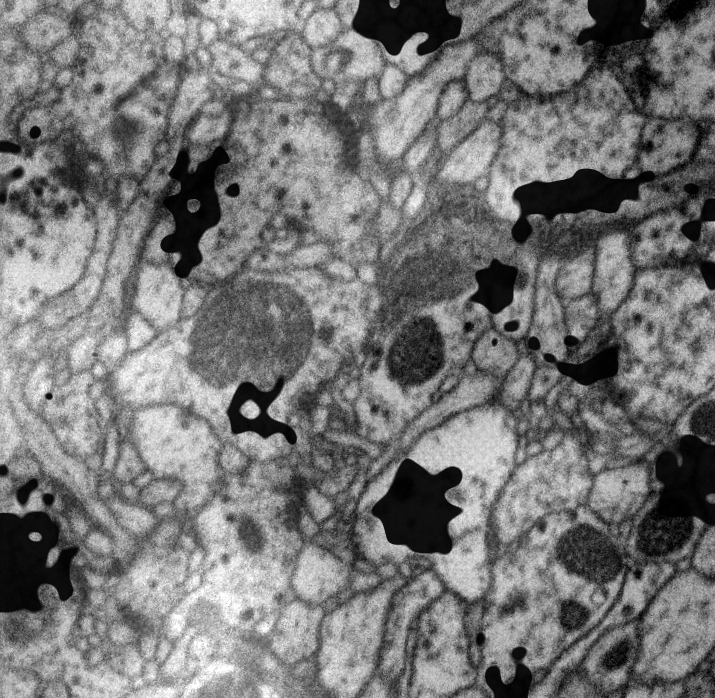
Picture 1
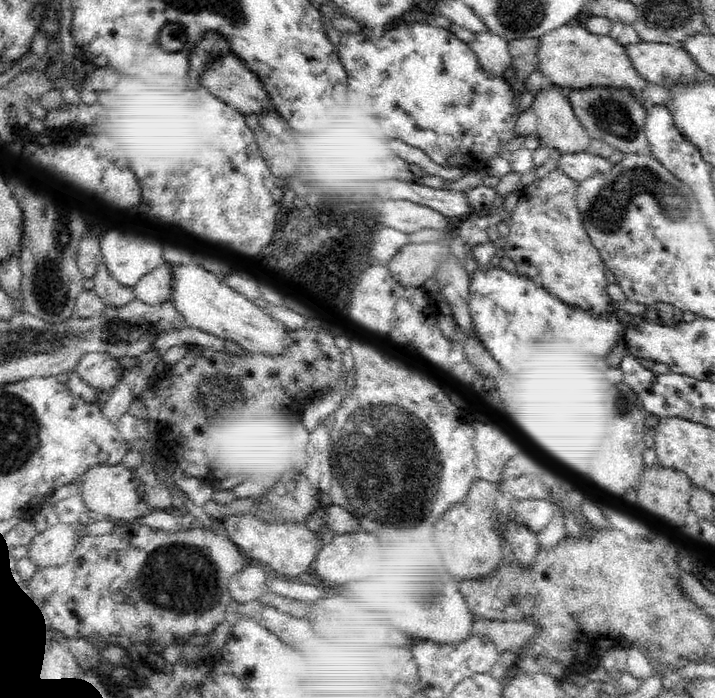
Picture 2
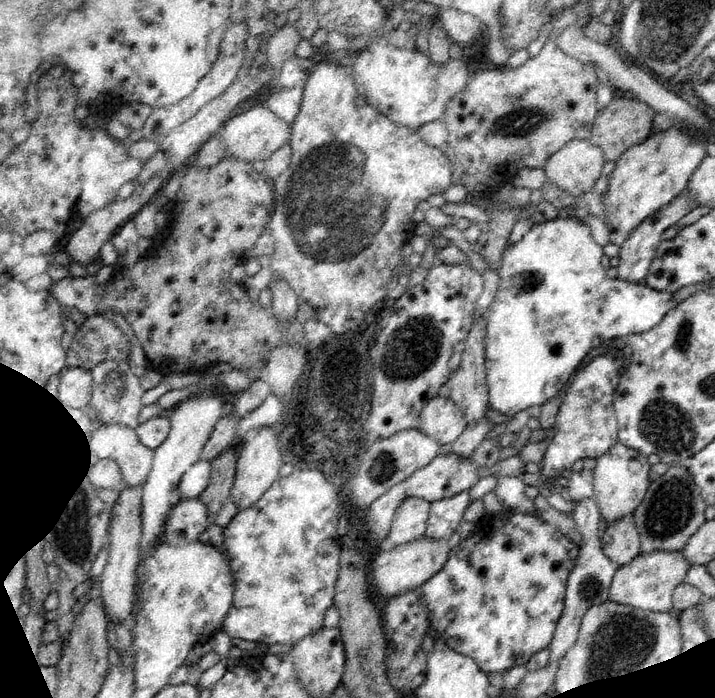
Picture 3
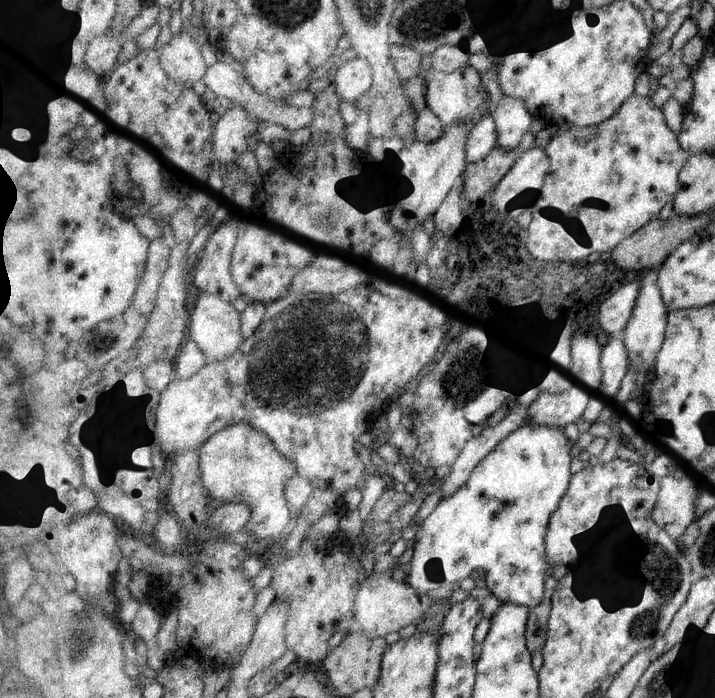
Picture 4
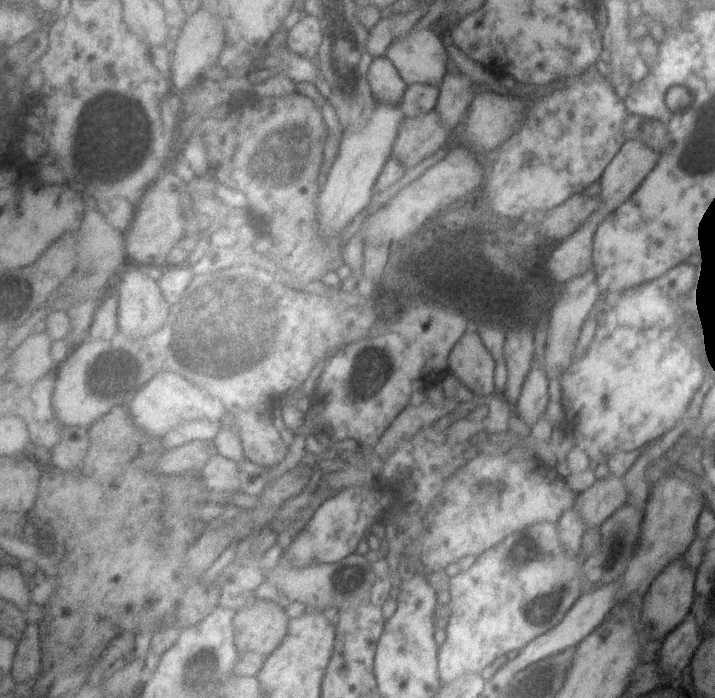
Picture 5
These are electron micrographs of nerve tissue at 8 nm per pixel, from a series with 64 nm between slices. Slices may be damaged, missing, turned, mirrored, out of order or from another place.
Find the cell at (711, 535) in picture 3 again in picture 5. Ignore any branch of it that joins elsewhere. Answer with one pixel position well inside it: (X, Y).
(667, 604)

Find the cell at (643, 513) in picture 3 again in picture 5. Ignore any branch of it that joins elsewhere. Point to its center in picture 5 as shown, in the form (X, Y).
(621, 536)

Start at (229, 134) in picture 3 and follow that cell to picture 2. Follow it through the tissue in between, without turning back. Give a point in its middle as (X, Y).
(359, 554)

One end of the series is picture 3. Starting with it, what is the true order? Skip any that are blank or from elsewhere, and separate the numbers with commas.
3, 1, 4, 2, 5

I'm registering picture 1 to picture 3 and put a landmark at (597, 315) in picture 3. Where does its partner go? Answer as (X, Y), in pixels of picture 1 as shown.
(460, 533)

